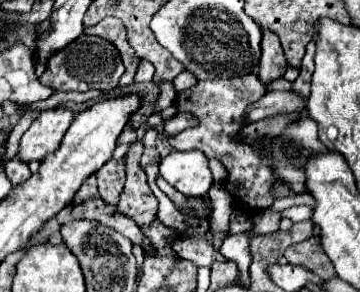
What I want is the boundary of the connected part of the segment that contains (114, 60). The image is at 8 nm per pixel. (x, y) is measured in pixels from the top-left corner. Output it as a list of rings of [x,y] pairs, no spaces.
[[[81,35],[73,43],[69,43],[63,51],[55,53],[47,65],[47,71],[39,77],[39,81],[47,87],[55,87],[61,91],[89,91],[89,89],[99,89],[99,91],[111,91],[117,87],[125,67],[121,63],[119,51],[105,39],[101,37],[91,37],[91,35]]]

